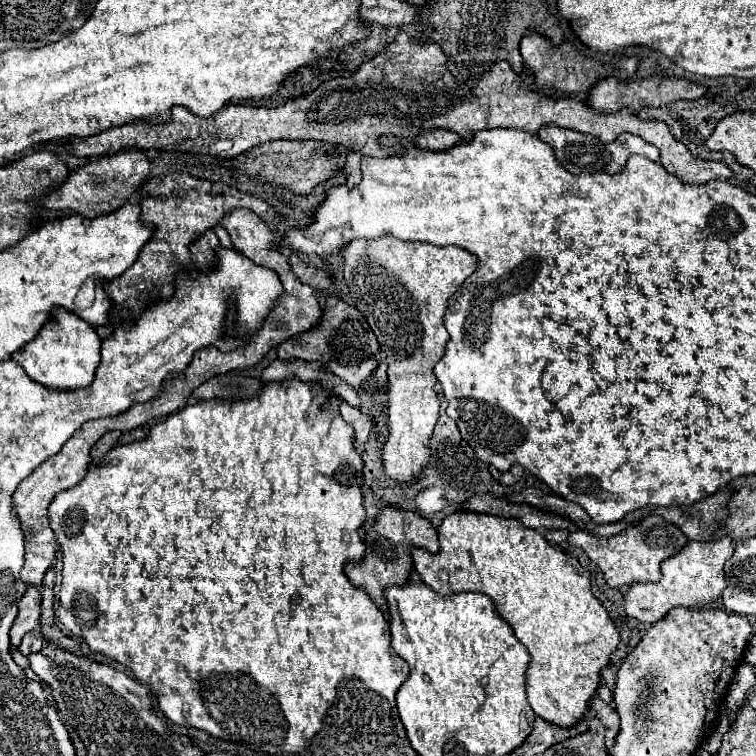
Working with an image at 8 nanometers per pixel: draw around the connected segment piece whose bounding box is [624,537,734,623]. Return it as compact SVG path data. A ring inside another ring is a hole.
M722 537L720 541L706 541L706 543L688 541L686 549L662 561L662 581L658 585L636 583L624 593L626 615L642 623L656 623L674 607L700 609L708 603L714 603L726 589L724 563L728 557L732 557L732 551L734 551L734 543L728 537Z

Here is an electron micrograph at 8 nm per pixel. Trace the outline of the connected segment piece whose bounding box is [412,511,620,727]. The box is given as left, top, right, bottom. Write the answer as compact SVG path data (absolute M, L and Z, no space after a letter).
M452 513L444 517L440 529L440 553L432 555L424 549L414 549L414 569L422 581L438 595L456 595L462 591L484 593L490 597L498 615L512 625L514 637L528 649L532 661L526 673L526 693L530 707L538 717L556 727L574 727L598 689L600 671L610 663L610 657L620 643L616 625L608 617L602 603L594 597L590 587L590 573L572 555L564 555L558 547L548 543L540 533L522 525L514 517L494 517L484 513Z

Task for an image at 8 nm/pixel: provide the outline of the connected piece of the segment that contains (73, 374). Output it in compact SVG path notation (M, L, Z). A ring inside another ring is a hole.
M56 309L54 319L48 321L42 331L22 347L22 351L14 353L12 359L22 365L22 369L28 373L28 377L48 389L56 391L72 391L72 389L84 389L94 381L96 367L100 363L100 337L96 331L82 321L80 317Z

